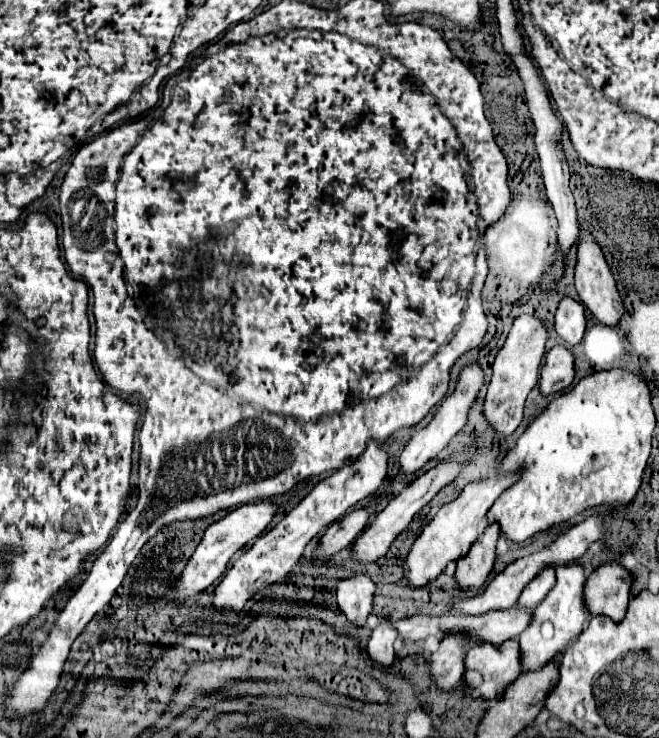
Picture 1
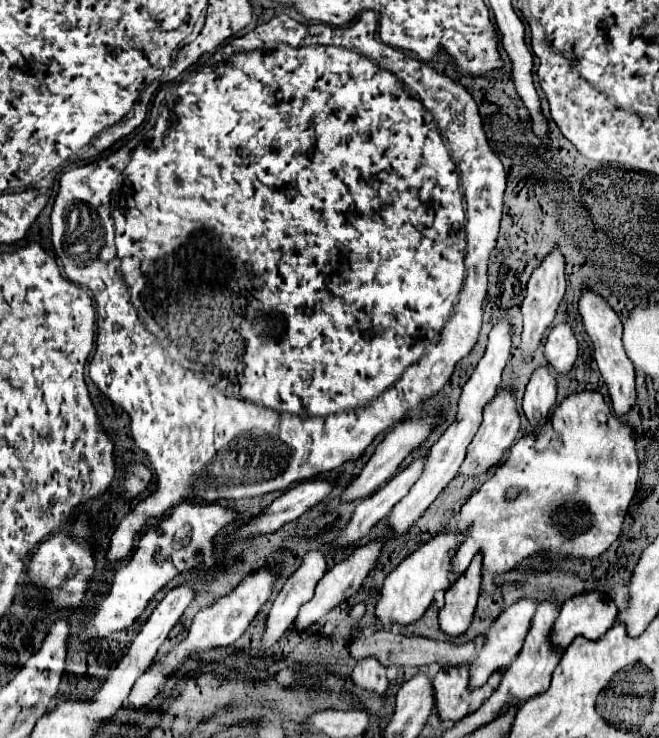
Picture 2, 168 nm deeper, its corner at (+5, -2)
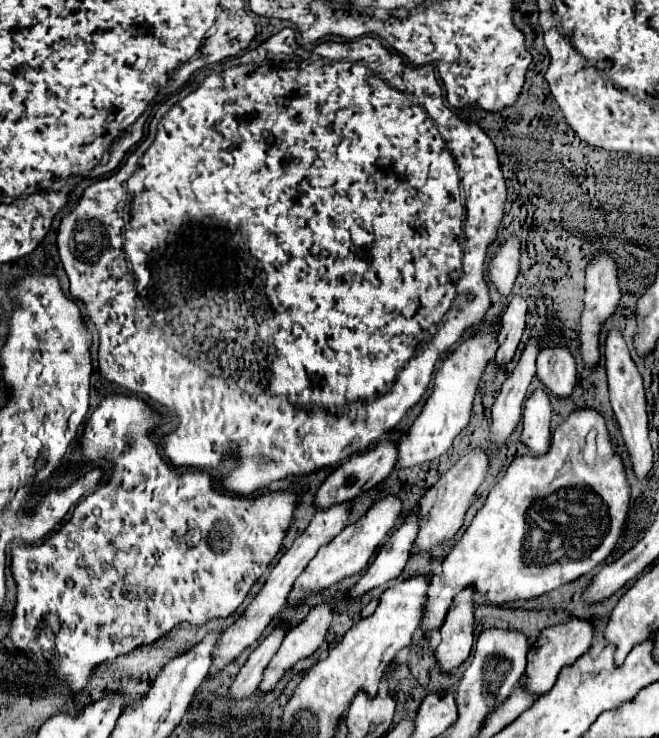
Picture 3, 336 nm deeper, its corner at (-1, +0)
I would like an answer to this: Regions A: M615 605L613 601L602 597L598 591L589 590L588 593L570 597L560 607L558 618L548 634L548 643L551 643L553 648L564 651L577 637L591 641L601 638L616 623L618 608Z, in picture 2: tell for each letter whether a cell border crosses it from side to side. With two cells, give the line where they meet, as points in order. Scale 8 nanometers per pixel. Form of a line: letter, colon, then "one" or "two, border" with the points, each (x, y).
A: one

